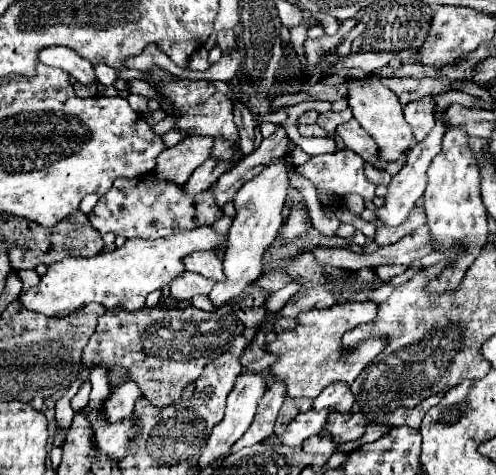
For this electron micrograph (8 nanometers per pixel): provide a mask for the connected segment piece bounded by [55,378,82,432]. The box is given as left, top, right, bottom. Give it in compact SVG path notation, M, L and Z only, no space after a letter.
M77 378L73 383L71 383L66 394L57 401L55 407L55 417L57 421L57 426L63 429L65 432L71 427L72 419L74 416L74 411L70 406L70 400L77 393L80 388L82 381Z

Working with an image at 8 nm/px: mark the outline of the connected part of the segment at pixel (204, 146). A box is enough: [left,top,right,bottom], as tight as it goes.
[155,137,213,183]

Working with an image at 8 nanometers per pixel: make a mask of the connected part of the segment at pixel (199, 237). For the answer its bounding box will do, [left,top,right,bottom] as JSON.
[19,225,227,317]

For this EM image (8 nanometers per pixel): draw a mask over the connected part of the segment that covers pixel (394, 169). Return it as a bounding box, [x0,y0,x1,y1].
[337,121,409,175]

